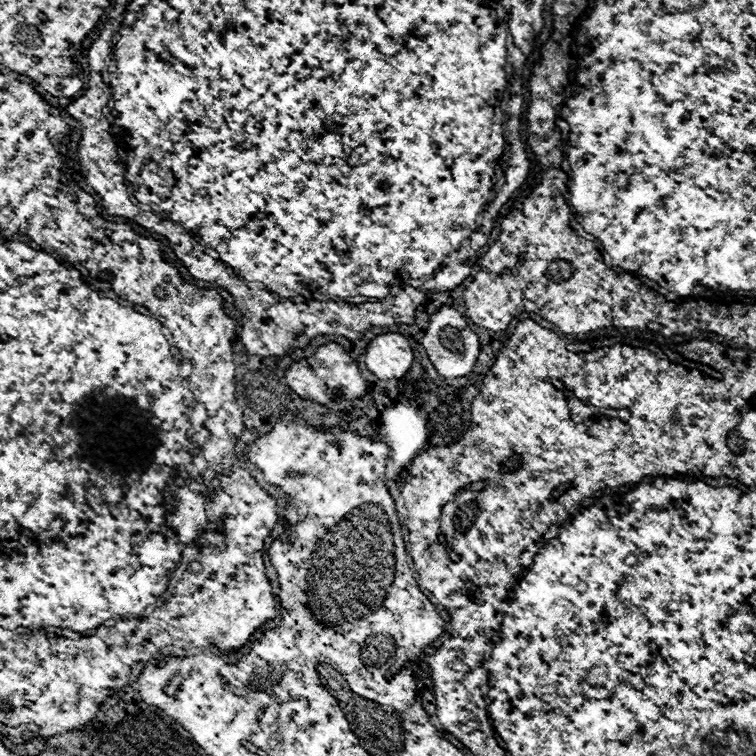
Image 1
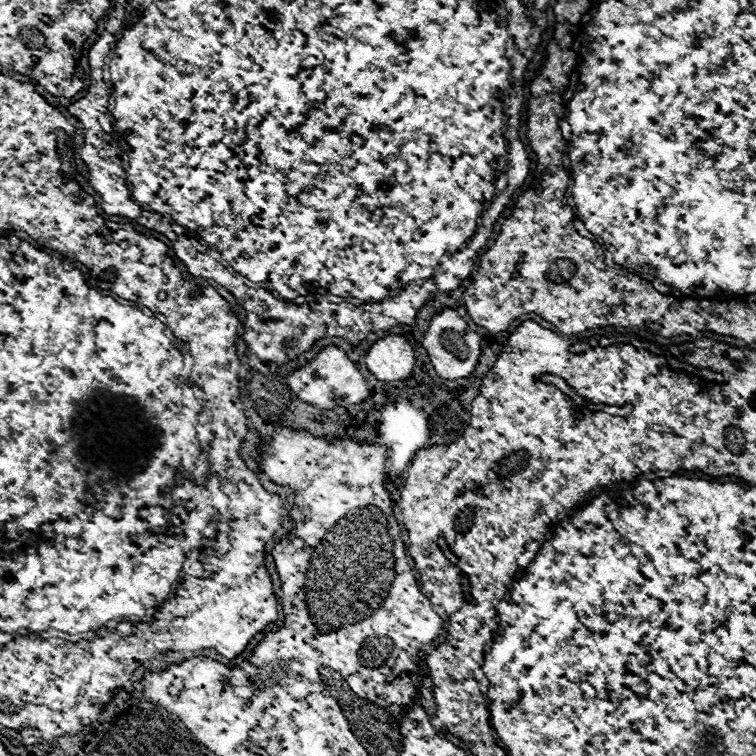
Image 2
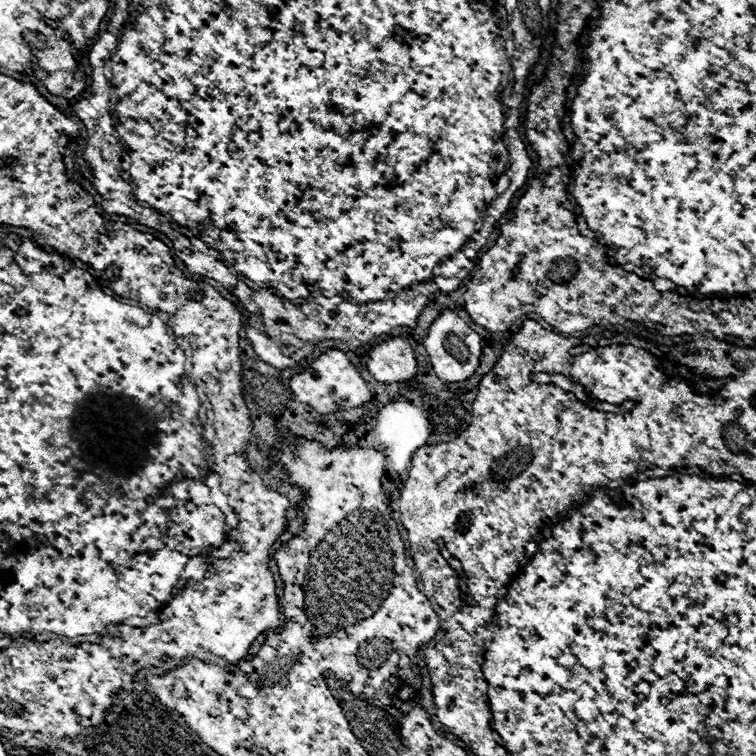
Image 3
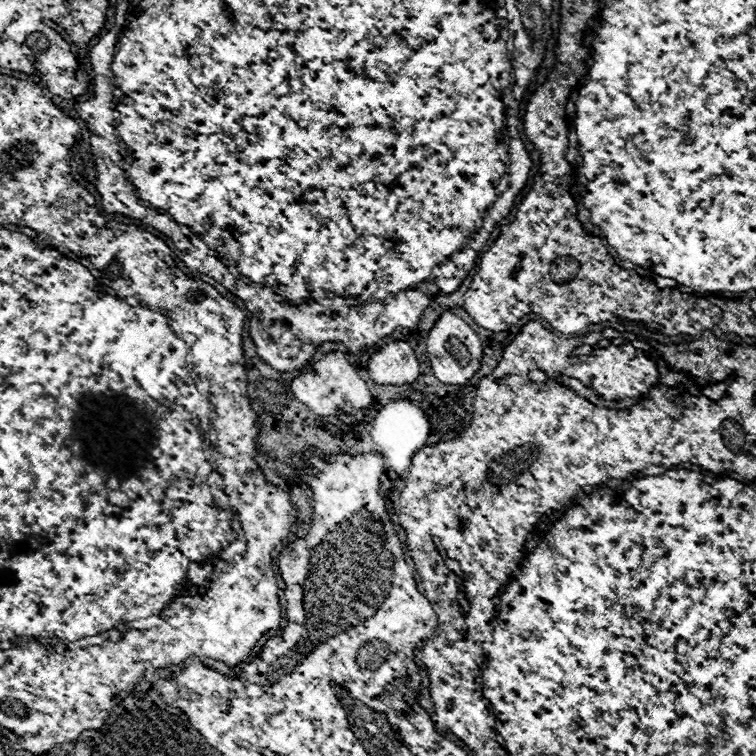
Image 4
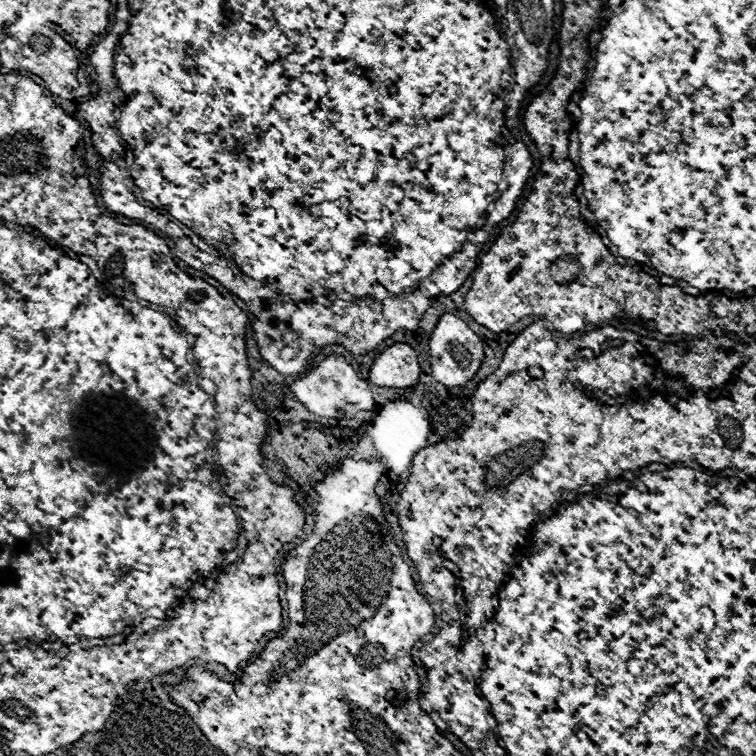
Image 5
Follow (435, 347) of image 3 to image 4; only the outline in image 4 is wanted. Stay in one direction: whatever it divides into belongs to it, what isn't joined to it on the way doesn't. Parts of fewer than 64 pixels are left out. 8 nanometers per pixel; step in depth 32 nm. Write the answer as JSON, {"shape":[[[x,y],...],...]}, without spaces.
{"shape":[[[444,312],[436,320],[436,324],[432,326],[432,330],[426,338],[426,348],[430,354],[434,376],[444,384],[464,384],[480,368],[480,360],[482,360],[480,338],[462,318],[458,318],[452,312]]]}

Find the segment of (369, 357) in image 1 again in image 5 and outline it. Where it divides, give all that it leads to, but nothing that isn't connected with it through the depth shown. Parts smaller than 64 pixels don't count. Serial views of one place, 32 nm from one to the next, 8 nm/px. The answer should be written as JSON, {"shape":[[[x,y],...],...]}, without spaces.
{"shape":[[[394,342],[376,354],[370,366],[370,380],[378,386],[404,388],[414,386],[420,378],[420,366],[416,360],[416,352],[404,344]]]}

